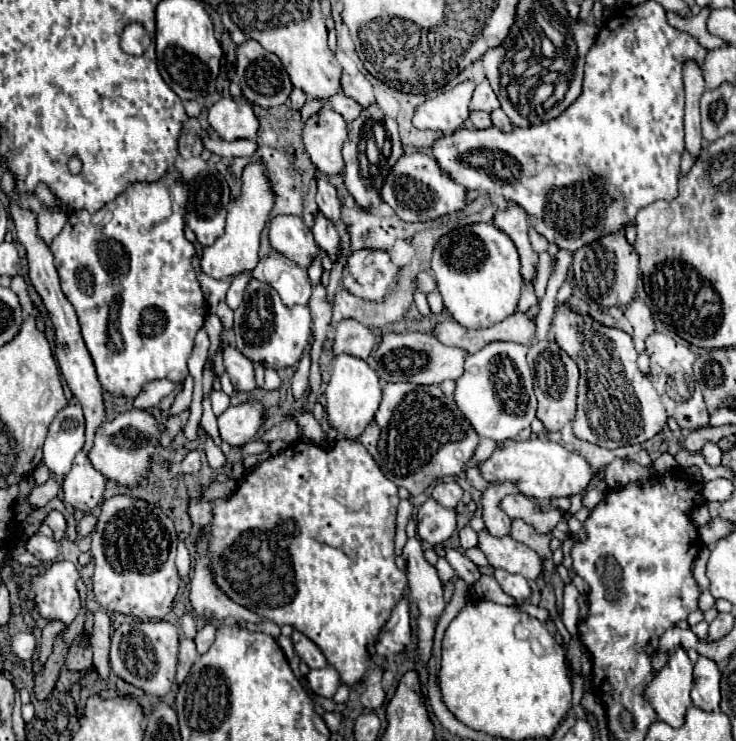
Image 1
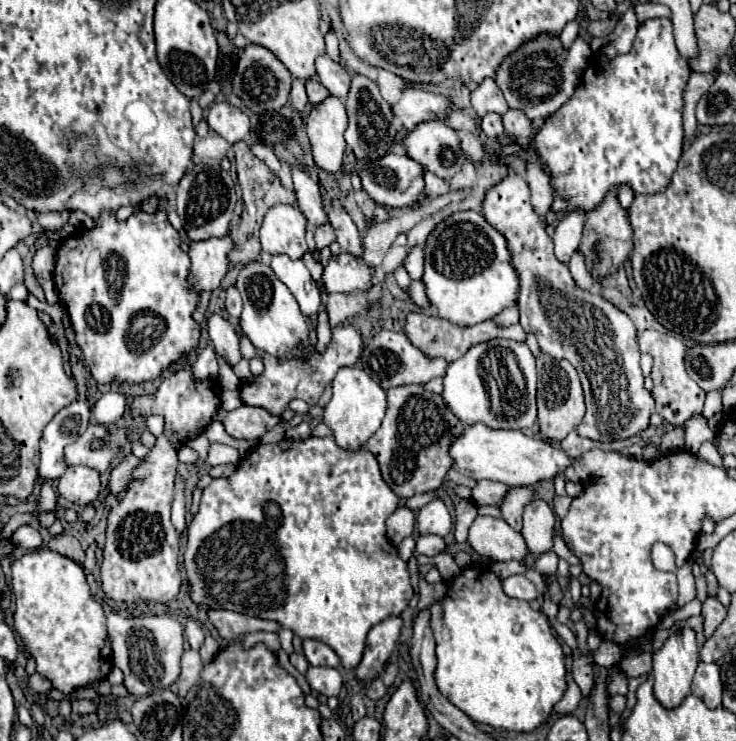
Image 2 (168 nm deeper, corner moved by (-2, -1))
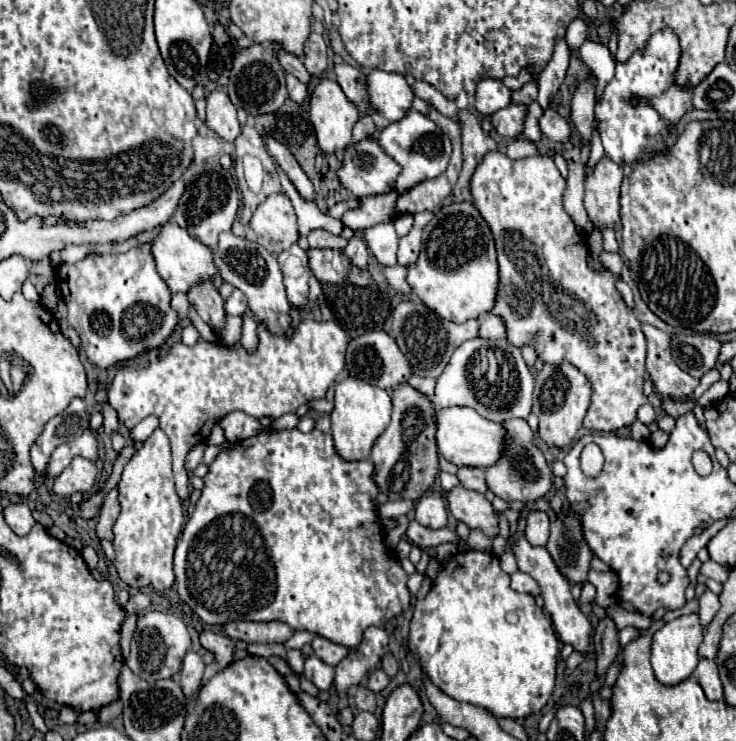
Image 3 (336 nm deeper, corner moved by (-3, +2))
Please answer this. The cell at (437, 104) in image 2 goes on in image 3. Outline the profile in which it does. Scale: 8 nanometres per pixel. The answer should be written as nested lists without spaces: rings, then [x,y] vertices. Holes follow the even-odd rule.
[[[372,70],[366,74],[366,88],[370,106],[388,122],[400,120],[412,108],[414,92],[402,74]]]

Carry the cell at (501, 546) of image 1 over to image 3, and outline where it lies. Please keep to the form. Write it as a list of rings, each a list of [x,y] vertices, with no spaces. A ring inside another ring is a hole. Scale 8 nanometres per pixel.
[[[456,486],[446,494],[446,500],[452,516],[468,524],[468,528],[482,528],[490,538],[498,534],[498,516],[482,492]]]

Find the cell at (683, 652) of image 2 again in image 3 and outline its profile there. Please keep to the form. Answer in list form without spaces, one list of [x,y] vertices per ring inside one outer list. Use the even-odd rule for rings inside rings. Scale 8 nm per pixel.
[[[684,614],[684,616],[678,616],[676,620],[666,622],[652,636],[652,668],[654,668],[656,678],[662,684],[666,684],[666,686],[678,684],[694,672],[694,668],[698,664],[698,646],[702,642],[702,632],[704,632],[704,628],[700,624],[698,614]]]

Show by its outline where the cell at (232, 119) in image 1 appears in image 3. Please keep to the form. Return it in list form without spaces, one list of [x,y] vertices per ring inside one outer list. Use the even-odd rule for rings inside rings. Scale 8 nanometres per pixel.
[[[216,88],[206,96],[206,126],[226,142],[232,142],[240,134],[236,108],[224,88]]]

